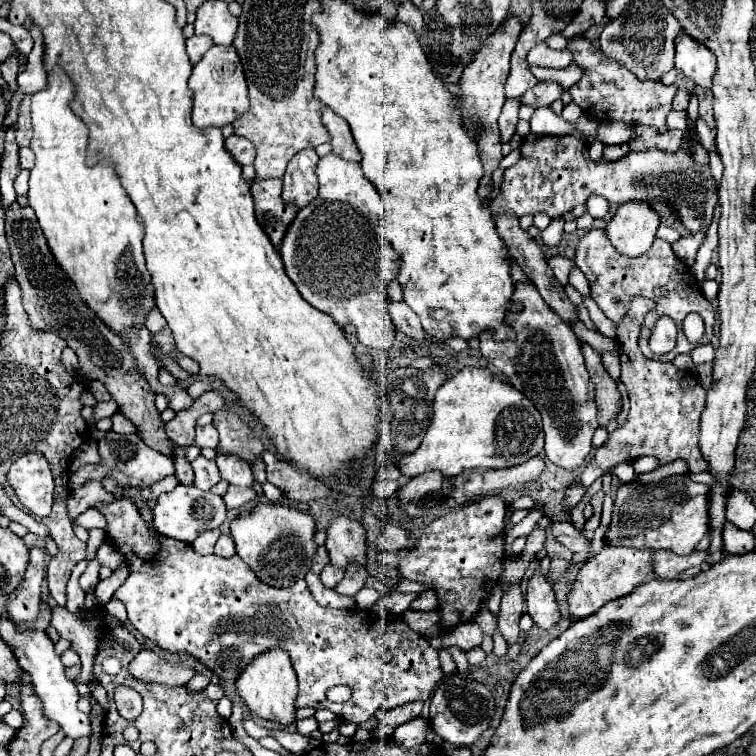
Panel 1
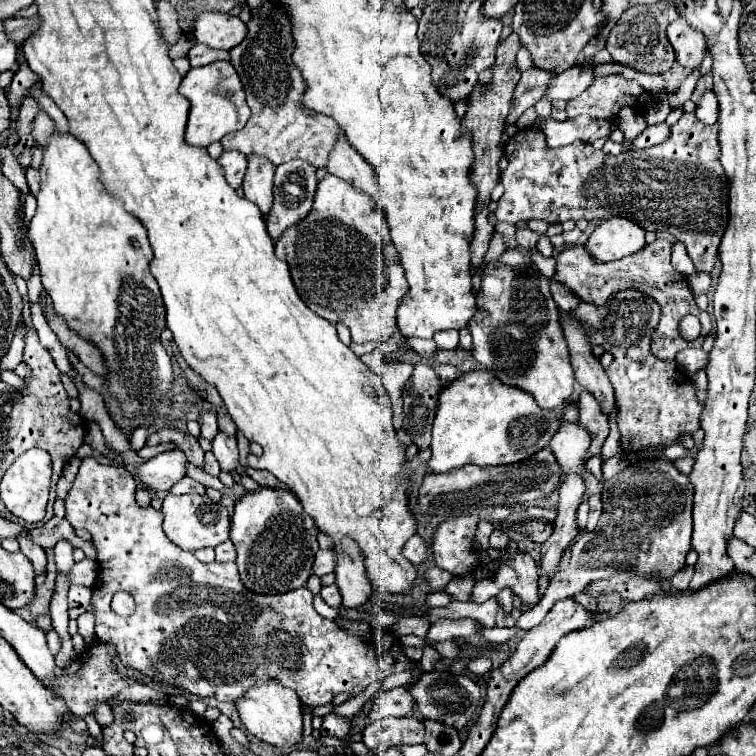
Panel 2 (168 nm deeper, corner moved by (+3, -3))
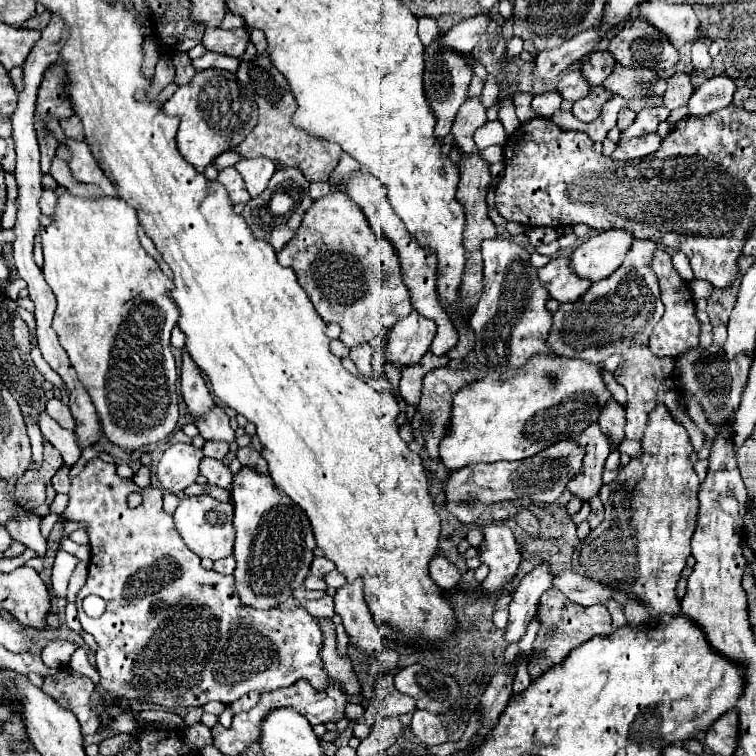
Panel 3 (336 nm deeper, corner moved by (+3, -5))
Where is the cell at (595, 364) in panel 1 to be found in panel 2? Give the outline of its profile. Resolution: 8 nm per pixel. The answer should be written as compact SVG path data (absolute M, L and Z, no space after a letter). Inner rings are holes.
M587 390L581 392L579 396L579 404L581 404L581 416L579 422L581 426L585 426L585 430L591 434L591 446L585 454L585 462L591 456L599 456L601 454L601 446L605 442L605 438L609 436L609 420L607 416L599 410L597 400L593 398L593 394L589 394Z

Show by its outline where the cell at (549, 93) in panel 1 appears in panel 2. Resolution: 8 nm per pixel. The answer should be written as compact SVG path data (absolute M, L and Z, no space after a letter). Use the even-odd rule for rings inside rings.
M593 64L589 66L573 66L561 74L555 74L551 86L547 90L547 98L553 100L571 100L585 92L593 82Z

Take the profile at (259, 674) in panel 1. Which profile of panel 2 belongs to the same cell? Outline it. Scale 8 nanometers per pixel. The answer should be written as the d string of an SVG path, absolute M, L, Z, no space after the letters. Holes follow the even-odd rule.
M263 682L251 688L241 700L237 700L237 710L239 710L243 726L247 728L251 736L279 750L293 750L303 738L301 700L295 690L283 688L279 682Z

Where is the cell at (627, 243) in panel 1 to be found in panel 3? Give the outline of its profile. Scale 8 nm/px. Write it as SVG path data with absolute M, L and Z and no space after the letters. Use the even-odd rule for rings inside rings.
M617 228L591 236L571 254L571 268L577 276L593 282L607 278L621 266L633 240L633 232Z

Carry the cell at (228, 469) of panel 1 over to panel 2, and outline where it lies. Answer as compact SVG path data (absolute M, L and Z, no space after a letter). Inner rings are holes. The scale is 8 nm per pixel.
M219 430L219 434L213 438L213 454L217 456L221 470L235 472L239 468L239 454L237 454L237 440L235 436L229 436Z

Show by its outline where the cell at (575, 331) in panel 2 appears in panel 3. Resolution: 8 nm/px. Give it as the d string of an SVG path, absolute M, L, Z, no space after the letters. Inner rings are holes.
M615 398L605 402L605 408L599 414L599 426L601 426L601 432L605 432L605 436L609 436L611 444L615 444L615 446L619 446L621 440L625 438L623 436L625 410Z

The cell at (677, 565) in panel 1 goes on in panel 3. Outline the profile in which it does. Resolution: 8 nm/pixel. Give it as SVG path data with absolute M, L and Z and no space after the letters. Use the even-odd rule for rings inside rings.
M563 570L563 572L555 574L555 576L553 576L553 586L557 586L557 588L559 588L559 590L569 598L569 600L573 600L575 604L581 604L581 606L605 604L605 600L613 598L613 596L615 596L615 592L619 592L619 590L615 590L615 588L607 586L607 584L601 584L601 582L589 580L589 578L585 578L585 576L581 576L581 574L575 574L575 572L571 572L571 570Z

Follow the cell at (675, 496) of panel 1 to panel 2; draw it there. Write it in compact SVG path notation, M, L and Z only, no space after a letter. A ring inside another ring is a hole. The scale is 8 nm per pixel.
M661 456L653 460L653 466L655 470L629 472L627 484L621 486L613 484L613 478L603 482L603 514L599 518L597 530L591 534L585 532L575 540L569 566L553 576L543 600L529 612L521 614L517 628L531 630L545 618L557 600L565 600L579 592L579 570L583 568L601 568L613 564L631 568L641 576L671 580L673 574L685 566L685 556L691 550L693 494L685 492L687 478L675 468L673 460Z

